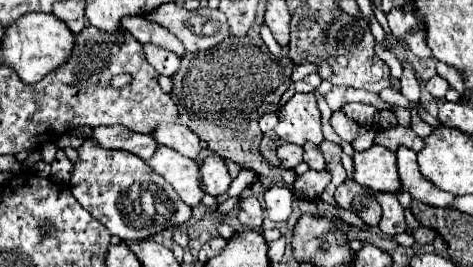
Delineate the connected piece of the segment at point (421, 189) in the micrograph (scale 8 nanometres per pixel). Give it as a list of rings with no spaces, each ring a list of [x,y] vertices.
[[[405,146],[397,150],[397,164],[399,164],[399,176],[403,190],[407,190],[413,198],[427,202],[429,206],[449,206],[455,200],[455,194],[447,194],[443,190],[437,190],[433,182],[429,182],[419,166],[417,166],[417,154]]]

